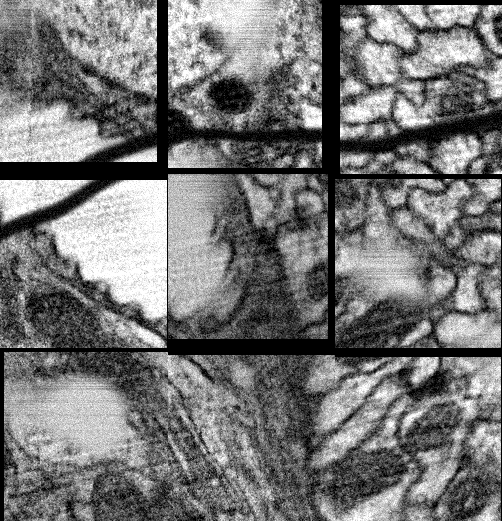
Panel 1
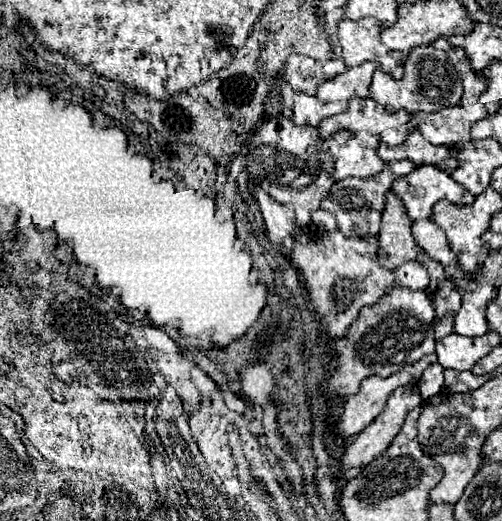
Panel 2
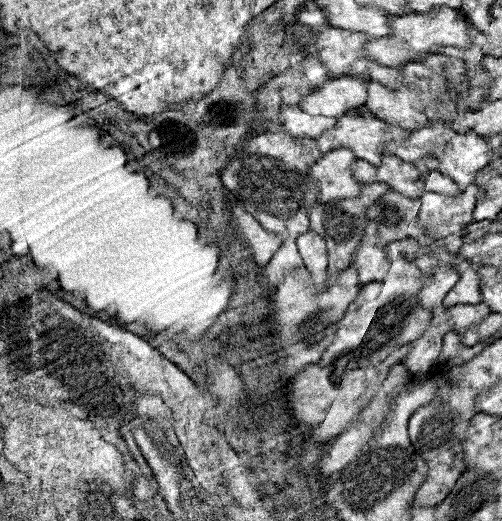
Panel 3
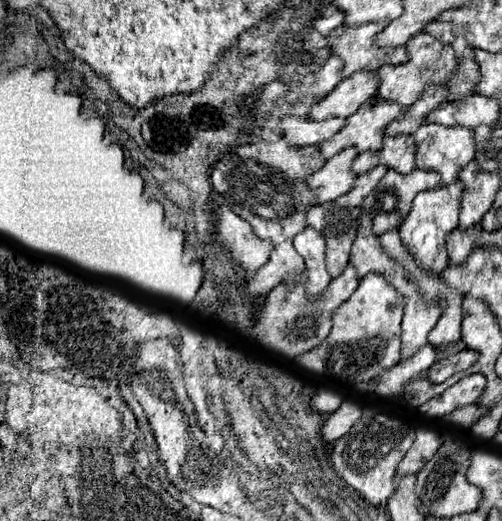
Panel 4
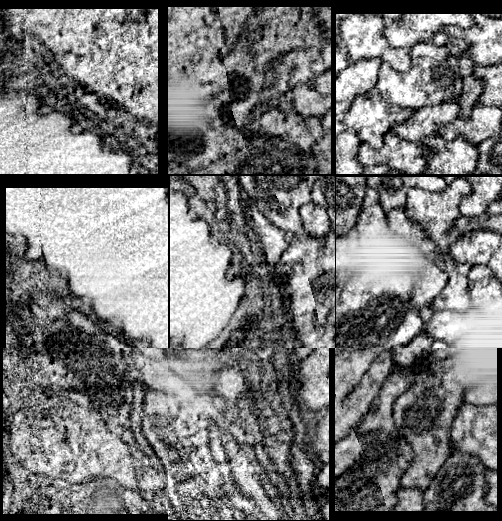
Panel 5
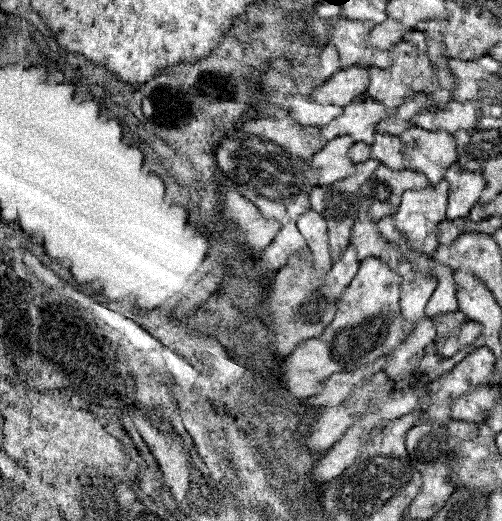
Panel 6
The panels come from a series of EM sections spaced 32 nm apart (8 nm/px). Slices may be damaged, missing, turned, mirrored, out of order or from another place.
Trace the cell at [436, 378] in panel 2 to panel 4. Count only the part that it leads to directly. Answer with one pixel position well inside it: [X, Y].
[394, 379]

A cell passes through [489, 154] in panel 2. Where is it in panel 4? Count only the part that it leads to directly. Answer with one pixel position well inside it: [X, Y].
[449, 148]

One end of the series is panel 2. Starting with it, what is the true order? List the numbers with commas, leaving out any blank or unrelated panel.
2, 1, 5, 3, 6, 4

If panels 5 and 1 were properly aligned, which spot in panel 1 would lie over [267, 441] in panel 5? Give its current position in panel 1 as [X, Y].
[265, 425]

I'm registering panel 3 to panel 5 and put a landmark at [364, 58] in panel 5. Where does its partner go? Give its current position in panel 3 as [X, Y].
[349, 74]

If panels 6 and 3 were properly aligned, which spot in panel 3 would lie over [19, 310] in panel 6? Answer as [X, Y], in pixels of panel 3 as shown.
[20, 334]

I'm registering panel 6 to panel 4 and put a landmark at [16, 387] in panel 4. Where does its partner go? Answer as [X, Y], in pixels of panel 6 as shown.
[13, 408]

